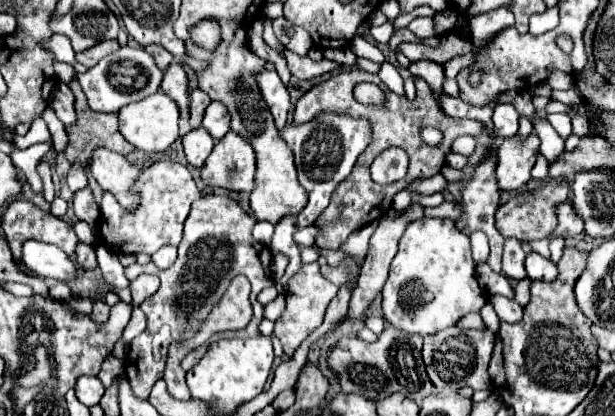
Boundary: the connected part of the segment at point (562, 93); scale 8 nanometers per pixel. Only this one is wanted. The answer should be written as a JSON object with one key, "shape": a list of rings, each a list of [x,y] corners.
{"shape":[[[576,84],[570,86],[568,90],[554,90],[552,96],[554,96],[556,100],[564,102],[564,104],[578,104],[578,102],[582,100],[582,92],[580,92],[580,88],[578,88]]]}

